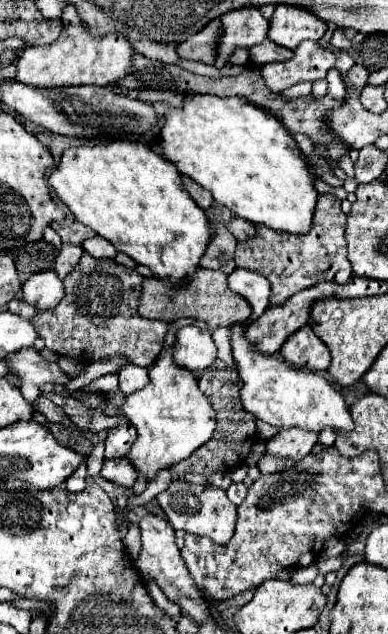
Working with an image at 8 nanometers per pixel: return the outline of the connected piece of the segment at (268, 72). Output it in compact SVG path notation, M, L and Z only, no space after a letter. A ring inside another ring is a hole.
M306 40L294 50L294 56L290 60L262 64L260 72L272 92L282 92L300 82L316 82L320 78L326 78L334 62L334 52L322 48L318 42Z

